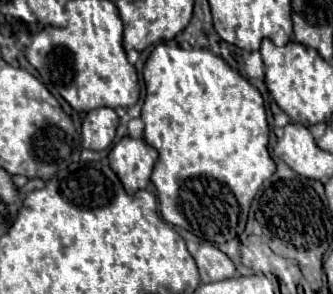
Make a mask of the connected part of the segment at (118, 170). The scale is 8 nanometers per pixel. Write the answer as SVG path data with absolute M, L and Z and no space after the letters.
M126 135L110 149L108 161L114 173L120 177L126 193L136 193L148 187L158 153L144 139Z

